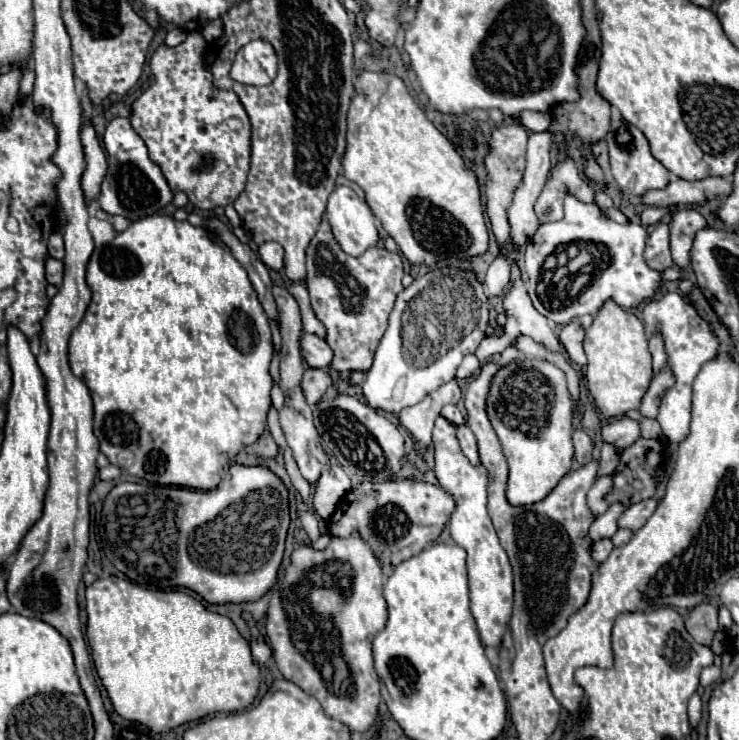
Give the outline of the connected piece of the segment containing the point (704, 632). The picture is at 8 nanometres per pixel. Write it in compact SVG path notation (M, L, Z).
M712 604L696 606L686 618L686 630L698 644L710 646L714 634L718 632L718 608Z

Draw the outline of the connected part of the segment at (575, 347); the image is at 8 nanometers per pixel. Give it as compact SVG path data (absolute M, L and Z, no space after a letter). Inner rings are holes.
M570 322L560 330L560 342L564 344L568 356L572 362L576 362L578 366L586 364L586 354L582 348L582 340L584 340L584 328L578 322Z

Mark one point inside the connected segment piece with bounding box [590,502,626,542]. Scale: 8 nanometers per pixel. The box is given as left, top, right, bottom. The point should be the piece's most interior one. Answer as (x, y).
(606, 525)

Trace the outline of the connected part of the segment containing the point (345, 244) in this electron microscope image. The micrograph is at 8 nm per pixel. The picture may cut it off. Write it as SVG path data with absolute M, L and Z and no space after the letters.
M338 186L330 194L326 218L342 250L350 256L364 254L380 240L374 214L370 212L368 204L348 186Z

